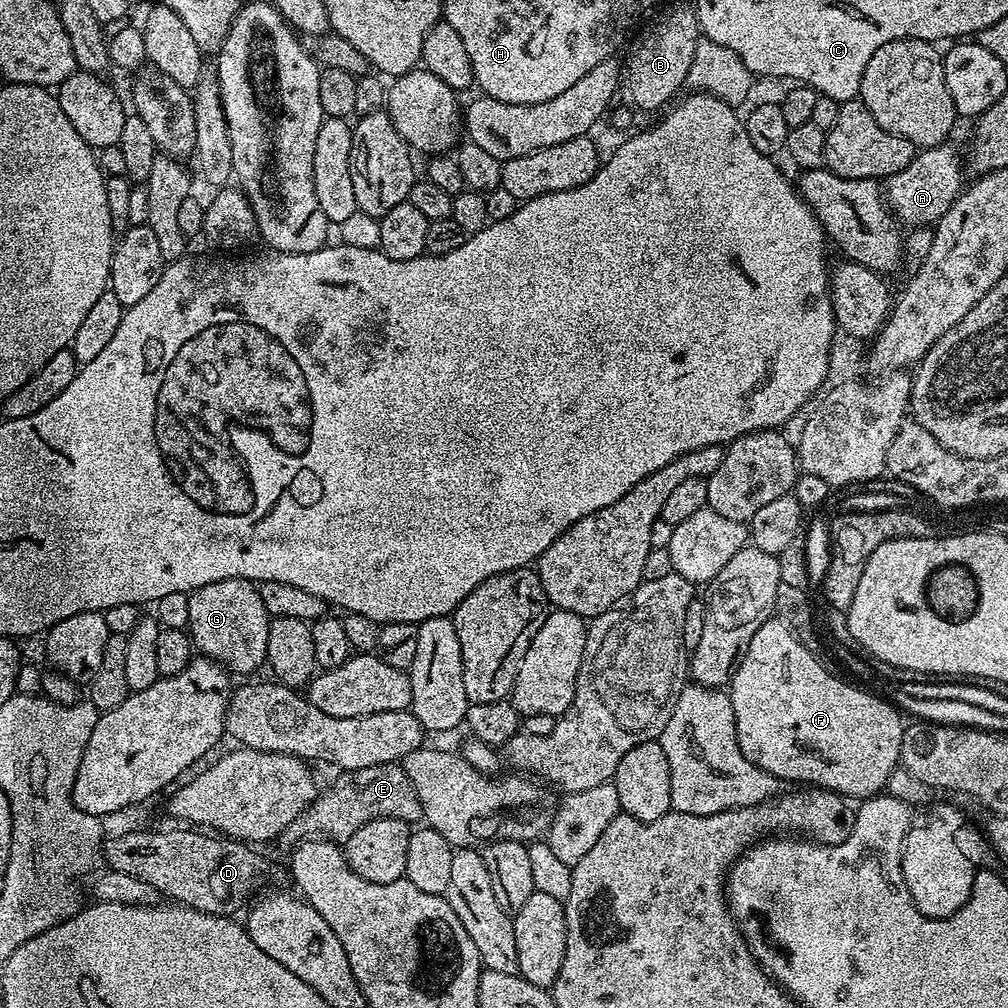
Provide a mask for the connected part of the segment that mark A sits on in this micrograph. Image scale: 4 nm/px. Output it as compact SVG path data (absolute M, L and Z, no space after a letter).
M945 142L937 146L937 148L926 148L917 151L916 156L910 162L910 166L906 166L898 174L887 177L886 183L883 185L882 191L889 208L892 209L893 216L904 226L907 226L907 224L913 224L916 228L922 227L923 224L935 226L946 214L946 210L950 210L950 206L962 191L960 168L962 172L962 160L961 157L960 160L956 157L956 148L952 145L952 142Z

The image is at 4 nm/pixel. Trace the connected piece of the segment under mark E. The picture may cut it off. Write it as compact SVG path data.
M403 763L366 766L366 770L340 772L337 780L328 789L321 791L301 816L283 832L282 840L295 846L312 837L333 842L346 842L366 822L382 818L398 818L410 826L425 819L418 794L406 774Z

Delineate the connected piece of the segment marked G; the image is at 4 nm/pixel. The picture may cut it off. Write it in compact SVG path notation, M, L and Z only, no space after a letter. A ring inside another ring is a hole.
M226 578L222 582L210 582L191 593L188 601L190 602L190 622L186 631L199 655L207 656L208 659L223 664L225 669L232 674L252 672L259 664L261 667L267 661L266 638L270 617L266 606L262 606L260 589L253 581Z

